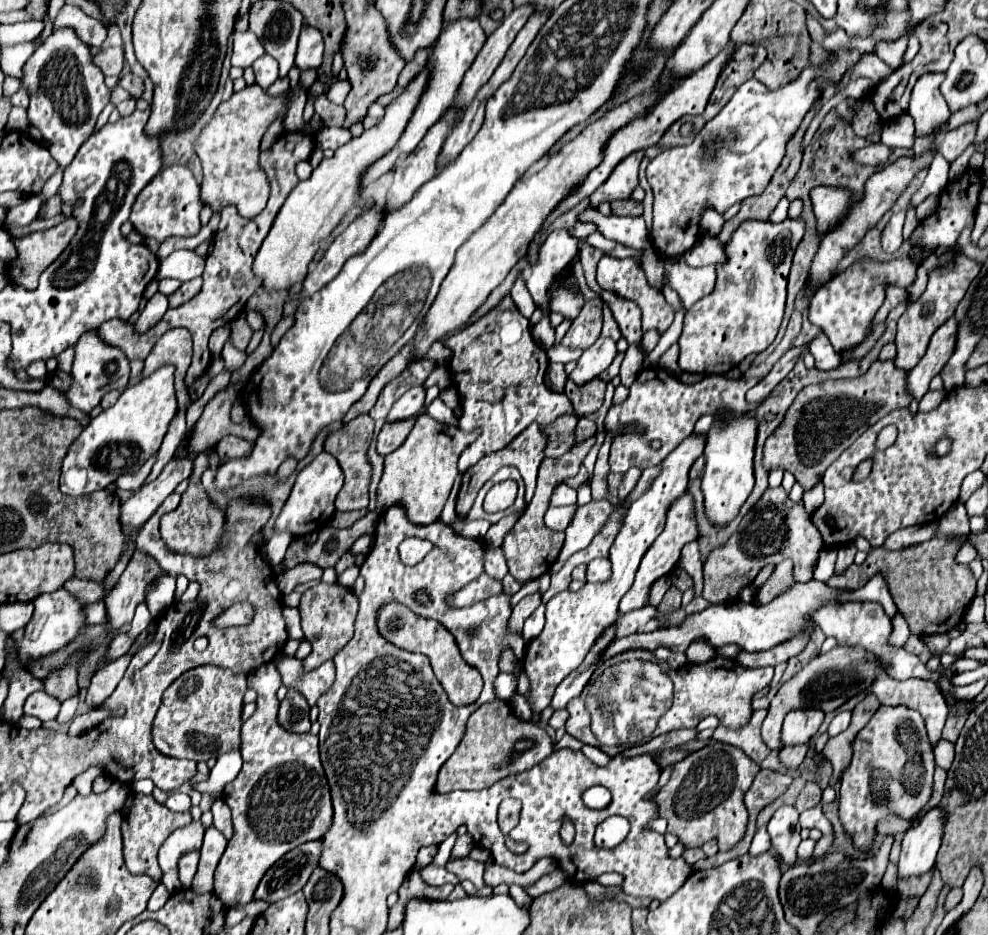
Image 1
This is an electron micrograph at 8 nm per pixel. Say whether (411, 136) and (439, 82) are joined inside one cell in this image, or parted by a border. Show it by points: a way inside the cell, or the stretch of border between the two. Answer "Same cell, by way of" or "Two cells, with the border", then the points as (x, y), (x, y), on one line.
Same cell, by way of (429, 109)

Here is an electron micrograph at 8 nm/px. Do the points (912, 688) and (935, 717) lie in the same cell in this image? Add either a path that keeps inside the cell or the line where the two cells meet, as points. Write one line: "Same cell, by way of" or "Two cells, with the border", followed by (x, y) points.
Same cell, by way of (929, 700)

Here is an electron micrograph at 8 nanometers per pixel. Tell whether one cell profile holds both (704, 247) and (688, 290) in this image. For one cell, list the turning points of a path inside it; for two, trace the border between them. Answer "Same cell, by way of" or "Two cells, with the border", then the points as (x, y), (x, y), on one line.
Two cells, with the border (683, 255), (685, 257), (685, 260), (687, 261), (687, 264), (690, 264), (694, 267), (714, 265)

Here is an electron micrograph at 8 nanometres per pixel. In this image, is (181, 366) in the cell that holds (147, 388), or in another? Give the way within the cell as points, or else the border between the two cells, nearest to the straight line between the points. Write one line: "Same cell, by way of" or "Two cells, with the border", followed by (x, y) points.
Two cells, with the border (141, 378), (151, 375), (161, 366), (174, 366), (174, 387), (178, 396), (176, 398), (178, 410)

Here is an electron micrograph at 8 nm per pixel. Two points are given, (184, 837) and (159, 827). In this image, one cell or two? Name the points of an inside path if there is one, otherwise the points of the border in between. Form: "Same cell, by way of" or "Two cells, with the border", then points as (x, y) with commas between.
Two cells, with the border (161, 883), (163, 871), (159, 866), (158, 853), (163, 842), (175, 830), (194, 822)

